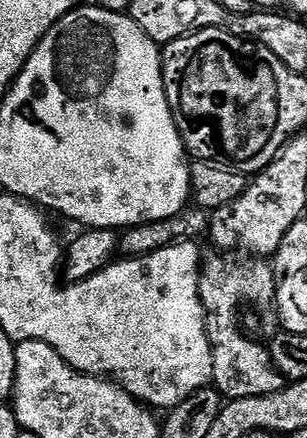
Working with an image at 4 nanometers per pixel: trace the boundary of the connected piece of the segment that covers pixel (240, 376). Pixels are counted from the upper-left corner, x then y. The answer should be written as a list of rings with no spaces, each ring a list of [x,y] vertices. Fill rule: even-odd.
[[[226,253],[207,254],[202,264],[202,280],[200,281],[200,293],[202,304],[206,310],[206,329],[210,333],[210,345],[212,347],[212,369],[214,370],[213,386],[223,400],[244,399],[248,397],[264,397],[284,389],[287,385],[282,374],[274,368],[274,362],[270,360],[270,352],[265,346],[253,343],[242,332],[238,324],[238,312],[245,308],[242,302],[242,291],[270,291],[270,274],[274,272],[273,266],[262,267],[262,257],[231,257]]]

